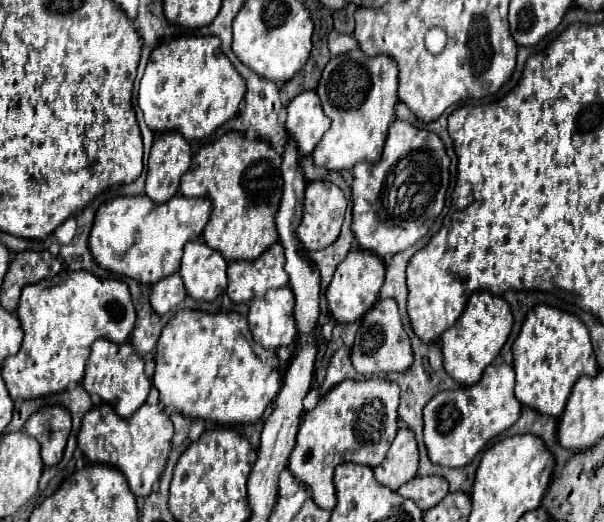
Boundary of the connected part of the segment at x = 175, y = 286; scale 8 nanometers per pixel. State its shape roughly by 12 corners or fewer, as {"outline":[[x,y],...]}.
{"outline":[[176,272],[152,286],[150,304],[158,314],[174,310],[184,298]]}

